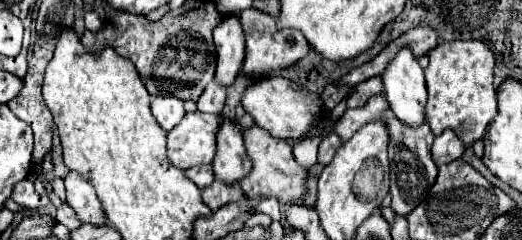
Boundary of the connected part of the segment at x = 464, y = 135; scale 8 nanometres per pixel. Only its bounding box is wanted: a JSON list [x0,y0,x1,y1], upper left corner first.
[425,40,497,146]

